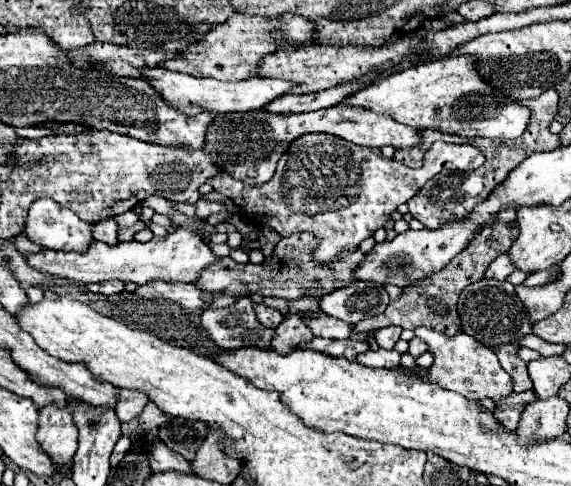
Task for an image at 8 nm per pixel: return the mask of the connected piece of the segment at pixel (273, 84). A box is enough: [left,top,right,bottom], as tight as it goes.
[144,69,294,115]

